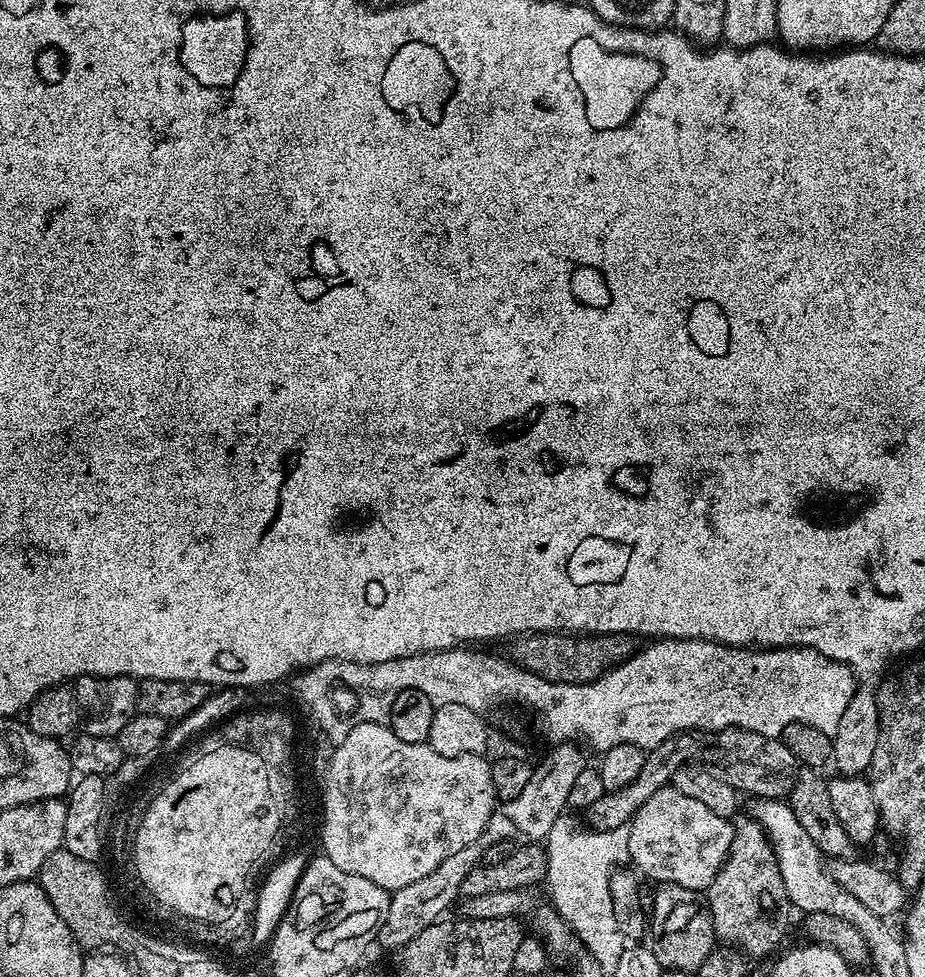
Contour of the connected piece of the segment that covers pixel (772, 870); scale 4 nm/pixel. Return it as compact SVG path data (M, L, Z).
M755 818L739 820L734 824L734 842L726 862L706 890L706 906L712 915L717 941L725 940L733 944L728 946L741 948L748 956L768 956L792 928L790 921L780 920L784 908L789 907L788 894L768 833Z

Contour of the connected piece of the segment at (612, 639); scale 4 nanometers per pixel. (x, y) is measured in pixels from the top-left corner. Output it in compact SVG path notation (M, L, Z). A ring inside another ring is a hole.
M530 632L515 637L507 645L507 659L513 664L530 670L550 682L588 684L602 673L631 658L638 644L633 637L622 632L611 632L605 636L595 634L565 634L562 632Z

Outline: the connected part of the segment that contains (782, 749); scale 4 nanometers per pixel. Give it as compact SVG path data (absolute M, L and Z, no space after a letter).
M723 728L715 734L697 734L692 730L680 732L677 736L666 738L645 755L642 770L638 778L630 782L630 786L622 786L622 790L617 792L605 792L598 802L594 802L594 806L587 808L587 827L601 832L631 824L642 802L646 802L646 798L650 798L650 794L659 788L665 787L679 768L689 762L712 762L708 760L716 760L715 767L737 793L753 792L753 797L766 800L785 799L800 769L800 763L790 753L790 748L786 747L783 739L775 736L763 736L751 732L749 728Z

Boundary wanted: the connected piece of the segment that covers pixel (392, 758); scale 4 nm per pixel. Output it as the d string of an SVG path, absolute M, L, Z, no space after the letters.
M387 723L372 724L372 792L356 792L356 808L352 808L352 814L340 814L340 824L332 826L330 818L325 818L322 831L323 855L328 856L330 862L334 862L334 866L338 866L350 874L358 874L362 878L366 878L370 882L374 882L374 886L382 886L390 894L398 891L402 886L409 885L410 882L417 881L418 878L425 877L426 874L437 869L446 858L450 857L450 854L455 854L464 846L474 842L478 838L478 834L482 834L486 822L490 822L490 814L495 810L498 801L494 790L492 766L487 759L485 761L484 759L483 755L446 758L442 754L438 754L438 750L434 750L427 742L411 744L402 742L402 738L394 738L392 729Z

